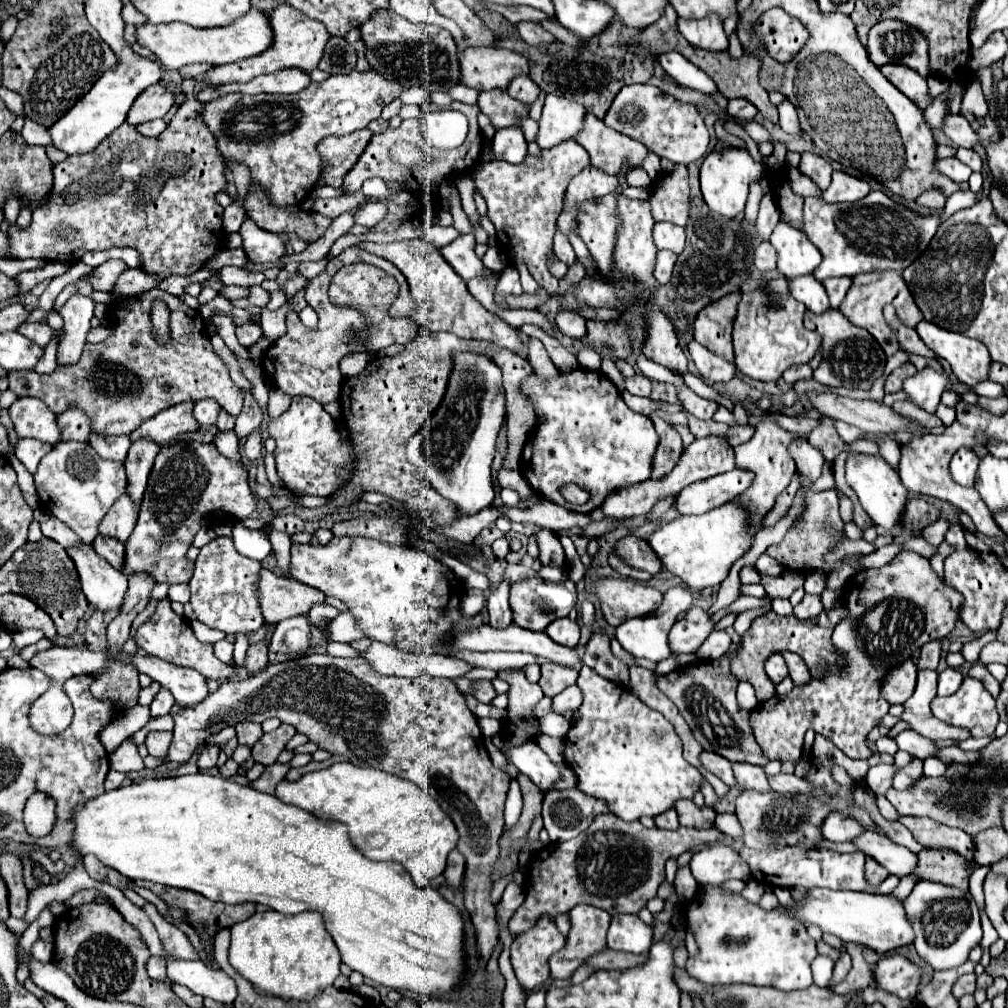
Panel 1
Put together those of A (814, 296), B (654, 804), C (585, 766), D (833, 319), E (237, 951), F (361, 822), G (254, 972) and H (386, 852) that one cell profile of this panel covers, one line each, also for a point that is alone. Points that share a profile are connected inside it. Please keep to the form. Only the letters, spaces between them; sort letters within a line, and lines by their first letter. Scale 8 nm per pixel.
A
B C
D
E G
F H

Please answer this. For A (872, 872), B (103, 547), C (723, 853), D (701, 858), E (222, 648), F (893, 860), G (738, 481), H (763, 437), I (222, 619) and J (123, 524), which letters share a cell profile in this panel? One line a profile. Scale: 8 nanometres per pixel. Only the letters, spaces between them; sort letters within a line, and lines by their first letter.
A
B
C D
E
F
G
H
I
J

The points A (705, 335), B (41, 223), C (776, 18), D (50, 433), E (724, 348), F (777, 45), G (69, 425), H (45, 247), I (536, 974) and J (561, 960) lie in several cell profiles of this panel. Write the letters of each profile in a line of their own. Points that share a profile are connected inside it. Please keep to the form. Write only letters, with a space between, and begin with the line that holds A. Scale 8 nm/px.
A E
B H
C F
D
G
I
J

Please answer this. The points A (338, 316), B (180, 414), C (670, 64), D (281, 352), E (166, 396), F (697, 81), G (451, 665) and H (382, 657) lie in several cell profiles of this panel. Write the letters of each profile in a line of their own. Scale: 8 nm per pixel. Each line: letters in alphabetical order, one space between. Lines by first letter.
A D
B
C F
E
G H

